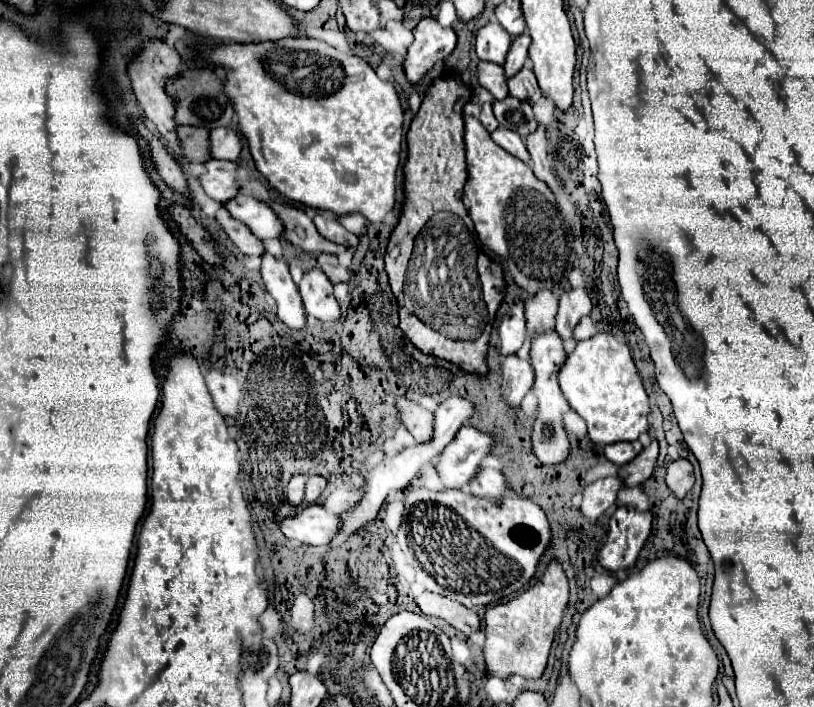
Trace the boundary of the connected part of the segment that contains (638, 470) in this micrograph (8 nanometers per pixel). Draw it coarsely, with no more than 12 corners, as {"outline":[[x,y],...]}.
{"outline":[[657,440],[621,466],[625,486],[645,482],[655,468]]}

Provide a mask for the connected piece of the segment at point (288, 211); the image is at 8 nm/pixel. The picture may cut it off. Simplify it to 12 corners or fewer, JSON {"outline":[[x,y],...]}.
{"outline":[[267,202],[283,222],[283,238],[305,252],[337,254],[299,208]]}

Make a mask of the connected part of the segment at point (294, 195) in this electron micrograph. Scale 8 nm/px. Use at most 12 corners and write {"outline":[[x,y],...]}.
{"outline":[[317,38],[205,46],[261,174],[381,222],[403,110]]}

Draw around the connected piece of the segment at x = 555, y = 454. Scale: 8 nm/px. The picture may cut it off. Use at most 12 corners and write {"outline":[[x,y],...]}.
{"outline":[[555,330],[531,338],[539,414],[533,452],[541,464],[567,458],[557,374],[565,362]]}

